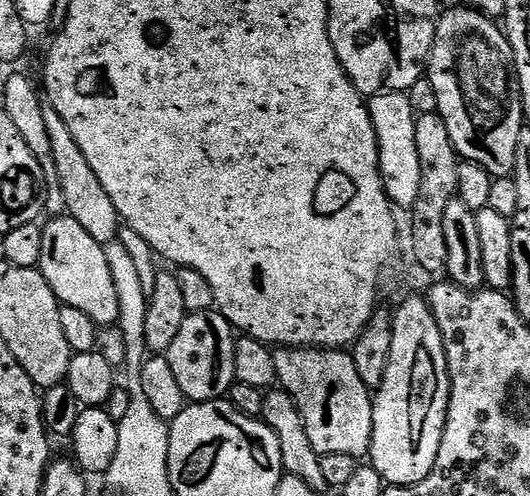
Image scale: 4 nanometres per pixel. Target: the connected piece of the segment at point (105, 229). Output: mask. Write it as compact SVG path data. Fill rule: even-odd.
M44 109L44 124L48 124L48 137L52 139L52 160L56 160L60 192L64 192L65 213L76 220L83 232L99 246L106 248L117 243L120 219L112 200L108 200L108 194L101 187L100 180L96 180L96 172L88 168L88 160L84 160L80 146L76 144L76 140L72 140L72 134L54 110Z

